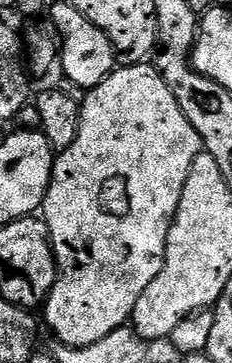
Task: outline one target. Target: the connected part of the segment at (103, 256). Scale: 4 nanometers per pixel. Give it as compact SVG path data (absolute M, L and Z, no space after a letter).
M142 63L140 65L125 65L113 70L113 74L103 83L88 90L80 102L81 118L79 119L79 135L71 147L60 150L53 162L53 174L47 187L47 195L43 206L43 220L49 228L49 241L53 244L53 258L57 260L57 282L53 290L49 292L45 300L43 312L49 329L56 340L62 341L71 347L87 347L91 343L99 343L99 339L107 339L111 331L118 329L120 325L129 325L135 303L139 303L139 295L147 291L151 279L159 275L159 271L165 262L165 248L167 247L167 235L171 223L175 219L175 211L179 207L179 199L183 195L183 183L187 183L187 175L191 172L191 163L203 152L201 136L191 127L187 115L179 107L175 95L163 83L163 79L157 74L152 64Z

